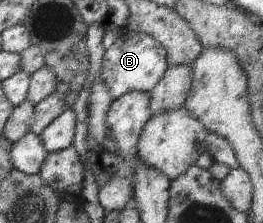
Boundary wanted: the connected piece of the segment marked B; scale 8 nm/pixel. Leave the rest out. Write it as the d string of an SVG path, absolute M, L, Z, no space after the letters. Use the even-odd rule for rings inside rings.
M125 29L120 32L109 49L106 49L99 76L109 89L113 100L131 91L150 93L167 71L169 67L167 60L165 48L155 37Z

